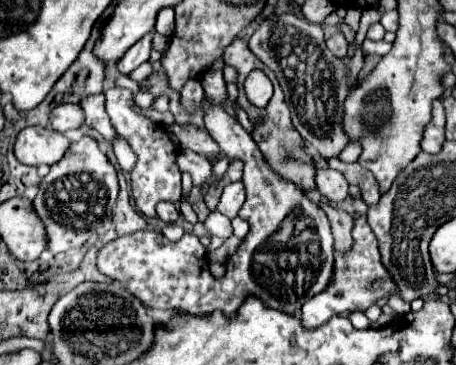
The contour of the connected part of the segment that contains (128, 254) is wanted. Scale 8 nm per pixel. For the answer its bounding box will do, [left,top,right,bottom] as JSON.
[98,100,334,316]

